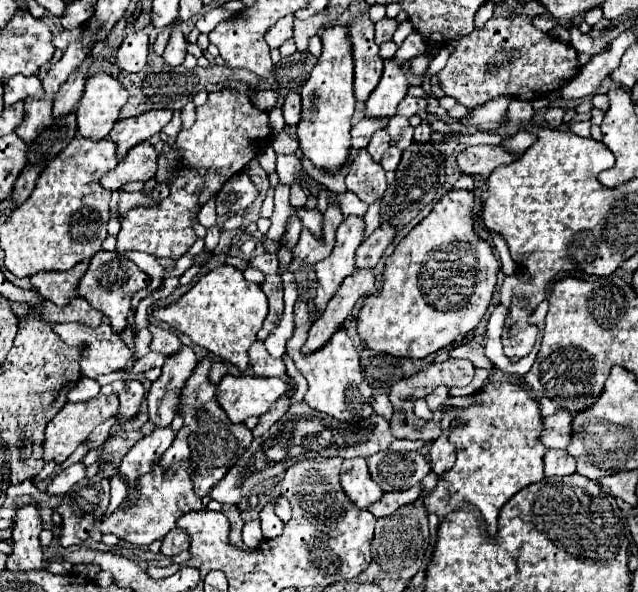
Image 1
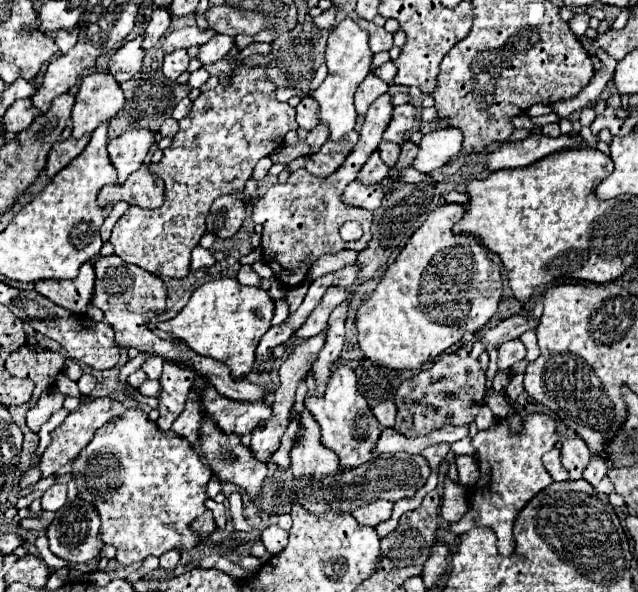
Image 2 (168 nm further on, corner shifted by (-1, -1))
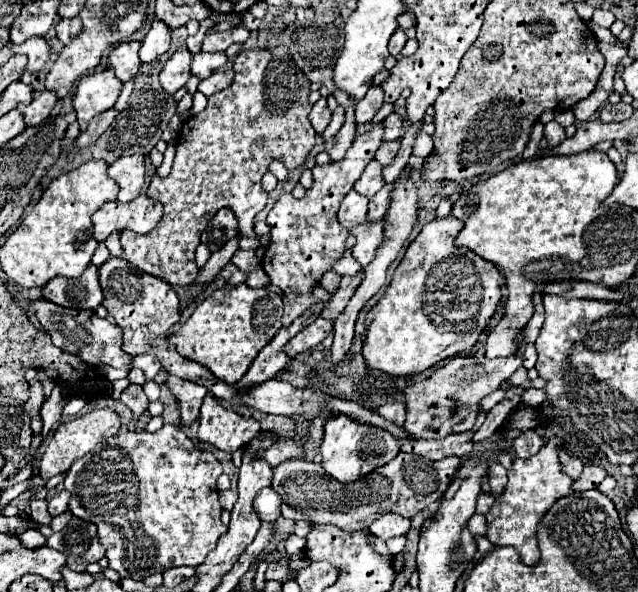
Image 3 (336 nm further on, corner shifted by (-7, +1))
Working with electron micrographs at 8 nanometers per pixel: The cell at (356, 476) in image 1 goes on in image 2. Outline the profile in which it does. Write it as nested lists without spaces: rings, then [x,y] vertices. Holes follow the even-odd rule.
[[[376,500],[376,502],[370,502],[362,508],[356,508],[356,512],[352,514],[360,524],[364,526],[376,526],[376,524],[382,524],[386,520],[390,520],[392,516],[392,508],[394,504],[388,502],[388,500]]]

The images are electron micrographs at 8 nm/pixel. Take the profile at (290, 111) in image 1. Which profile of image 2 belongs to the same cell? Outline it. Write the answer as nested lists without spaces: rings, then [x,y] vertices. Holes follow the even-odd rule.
[[[304,96],[304,100],[296,106],[296,122],[304,130],[312,130],[318,126],[318,104],[312,96]]]

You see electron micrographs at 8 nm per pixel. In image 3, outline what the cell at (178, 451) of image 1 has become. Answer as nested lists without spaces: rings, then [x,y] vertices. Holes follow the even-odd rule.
[[[168,376],[166,384],[170,386],[172,394],[176,396],[178,400],[178,408],[180,408],[180,420],[184,426],[192,424],[198,420],[198,410],[200,410],[200,404],[206,396],[206,388],[204,386],[198,386],[198,384],[192,384],[188,380],[180,380],[180,378],[174,378],[174,376]]]

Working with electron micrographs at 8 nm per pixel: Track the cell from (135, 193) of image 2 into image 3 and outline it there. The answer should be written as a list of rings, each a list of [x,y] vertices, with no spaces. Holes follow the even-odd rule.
[[[140,194],[138,198],[134,198],[134,202],[126,202],[126,206],[122,206],[122,202],[118,200],[104,202],[92,216],[94,238],[106,240],[112,232],[124,228],[148,234],[160,220],[160,216],[162,206],[158,206],[158,202],[154,202],[148,194]]]

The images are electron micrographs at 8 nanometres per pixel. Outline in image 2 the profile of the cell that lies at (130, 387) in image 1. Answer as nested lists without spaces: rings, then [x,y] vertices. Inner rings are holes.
[[[136,408],[124,412],[120,420],[112,420],[112,424],[102,426],[84,452],[76,456],[70,474],[78,484],[78,498],[98,510],[102,520],[102,540],[106,546],[116,548],[116,562],[120,566],[132,566],[148,556],[162,556],[170,550],[188,552],[204,542],[204,538],[192,530],[190,524],[206,512],[206,484],[212,478],[212,470],[184,438],[176,436],[174,432],[162,432]]]

